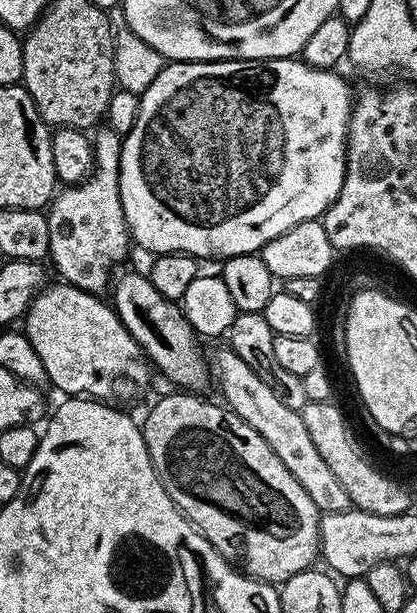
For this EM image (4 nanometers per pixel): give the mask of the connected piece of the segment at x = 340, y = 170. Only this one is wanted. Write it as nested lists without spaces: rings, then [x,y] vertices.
[[[263,58],[261,62],[170,62],[163,65],[160,76],[156,76],[156,80],[152,80],[152,84],[148,84],[148,88],[137,99],[138,115],[134,118],[134,123],[130,126],[130,131],[124,134],[122,138],[122,151],[118,157],[118,183],[120,184],[120,200],[124,208],[124,216],[126,217],[126,228],[130,231],[131,239],[135,243],[138,242],[142,246],[154,246],[153,253],[160,254],[192,254],[199,260],[205,258],[218,258],[217,260],[225,260],[232,256],[240,256],[241,254],[258,254],[264,244],[268,244],[272,240],[276,240],[276,236],[280,236],[284,232],[288,232],[291,226],[300,224],[301,222],[312,222],[321,219],[323,215],[329,211],[330,207],[340,196],[342,185],[346,179],[346,133],[350,127],[350,112],[352,109],[352,90],[350,94],[350,86],[344,79],[334,70],[318,70],[315,66],[309,66],[307,62],[293,58]]]

